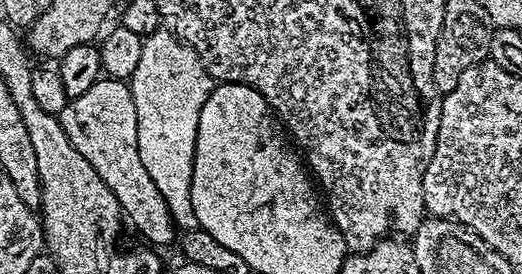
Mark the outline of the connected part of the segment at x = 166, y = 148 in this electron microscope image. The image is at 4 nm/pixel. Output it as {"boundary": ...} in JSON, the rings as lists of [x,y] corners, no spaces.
{"boundary":[[[160,27],[143,38],[141,60],[129,84],[137,107],[137,151],[141,151],[141,163],[145,163],[145,171],[149,171],[153,183],[157,183],[157,191],[161,191],[176,226],[186,231],[199,228],[199,220],[193,211],[191,180],[197,123],[213,82],[194,49],[166,28]]]}

